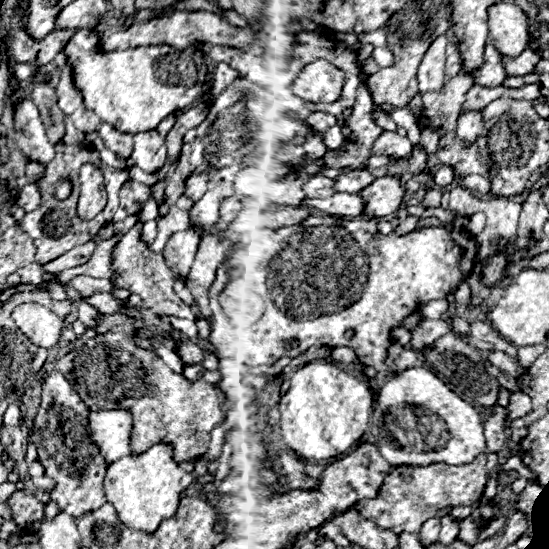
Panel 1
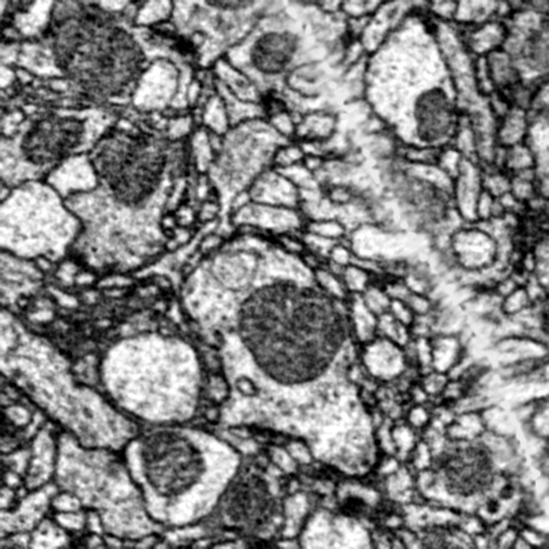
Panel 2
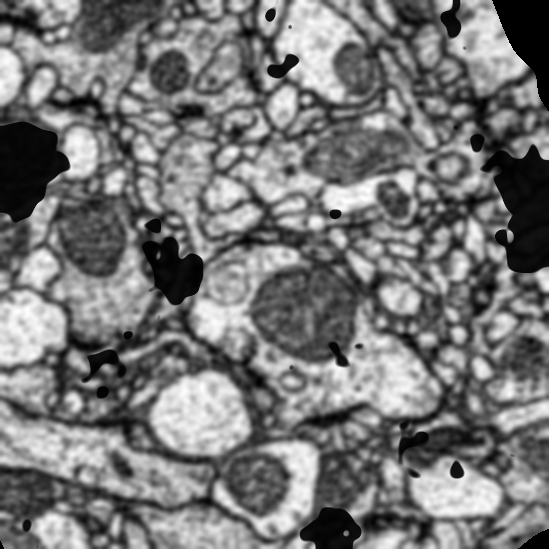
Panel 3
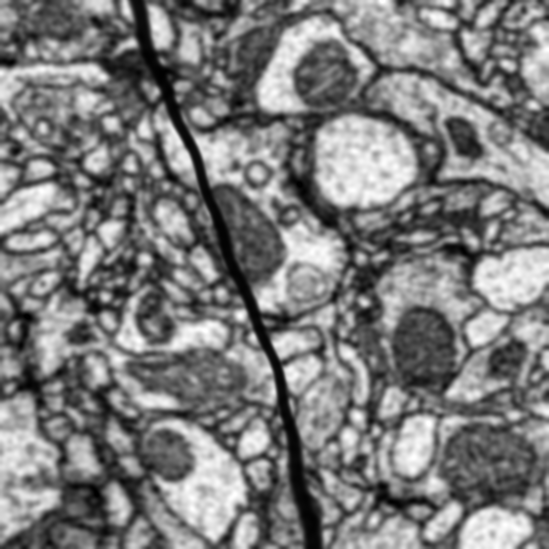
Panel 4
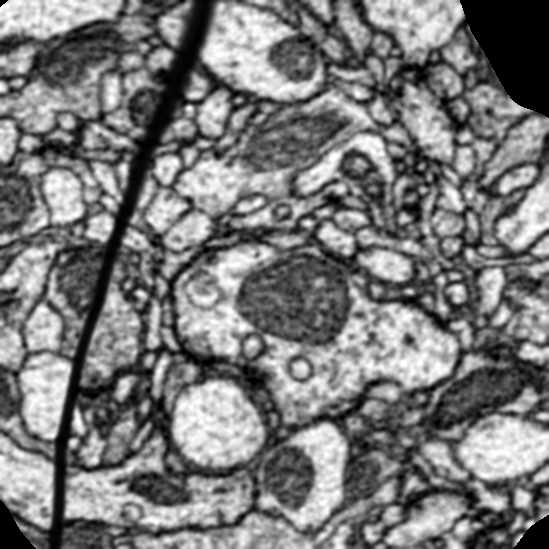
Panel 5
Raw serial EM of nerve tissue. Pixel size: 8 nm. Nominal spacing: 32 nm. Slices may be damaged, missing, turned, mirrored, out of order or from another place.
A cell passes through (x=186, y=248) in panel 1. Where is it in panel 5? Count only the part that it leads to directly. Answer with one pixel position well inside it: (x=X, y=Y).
(x=168, y=205)

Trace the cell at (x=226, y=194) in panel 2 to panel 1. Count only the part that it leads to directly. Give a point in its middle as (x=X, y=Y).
(x=150, y=278)

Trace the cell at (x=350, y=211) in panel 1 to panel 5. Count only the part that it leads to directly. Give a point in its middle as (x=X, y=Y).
(x=337, y=241)

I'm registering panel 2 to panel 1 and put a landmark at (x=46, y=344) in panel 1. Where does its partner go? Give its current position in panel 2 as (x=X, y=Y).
(x=135, y=101)

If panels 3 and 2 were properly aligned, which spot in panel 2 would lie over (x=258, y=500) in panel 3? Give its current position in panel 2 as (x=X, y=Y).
(x=165, y=478)

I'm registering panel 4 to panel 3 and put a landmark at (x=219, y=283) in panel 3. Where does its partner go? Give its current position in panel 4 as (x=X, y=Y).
(x=314, y=284)

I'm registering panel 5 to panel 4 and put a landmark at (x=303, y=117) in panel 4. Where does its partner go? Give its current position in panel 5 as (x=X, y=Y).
(x=285, y=437)

